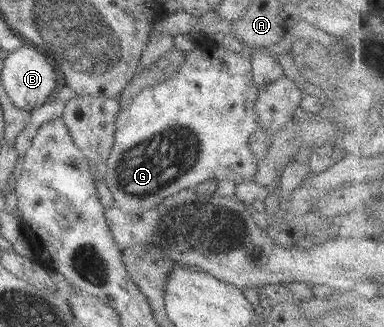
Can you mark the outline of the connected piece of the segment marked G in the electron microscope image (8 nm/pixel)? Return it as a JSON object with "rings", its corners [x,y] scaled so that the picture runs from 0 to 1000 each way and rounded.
{"rings":[[[544,138],[544,156],[539,150],[508,147],[479,159],[482,177],[471,202],[453,217],[443,235],[432,235],[427,248],[404,254],[398,263],[367,269],[352,294],[341,300],[326,318],[326,330],[310,339],[299,364],[299,401],[294,413],[294,443],[289,443],[289,462],[284,462],[284,480],[273,486],[273,529],[268,535],[271,563],[276,578],[286,584],[289,602],[297,618],[294,627],[305,630],[318,648],[336,654],[367,654],[372,642],[398,636],[404,624],[419,621],[419,612],[466,581],[482,575],[505,575],[516,560],[542,547],[570,547],[576,557],[596,566],[615,566],[622,557],[654,550],[667,511],[669,486],[654,471],[648,453],[648,413],[669,394],[669,355],[659,339],[659,303],[669,291],[669,272],[656,254],[654,199],[651,199],[651,162],[622,162],[607,168],[565,138]]]}

